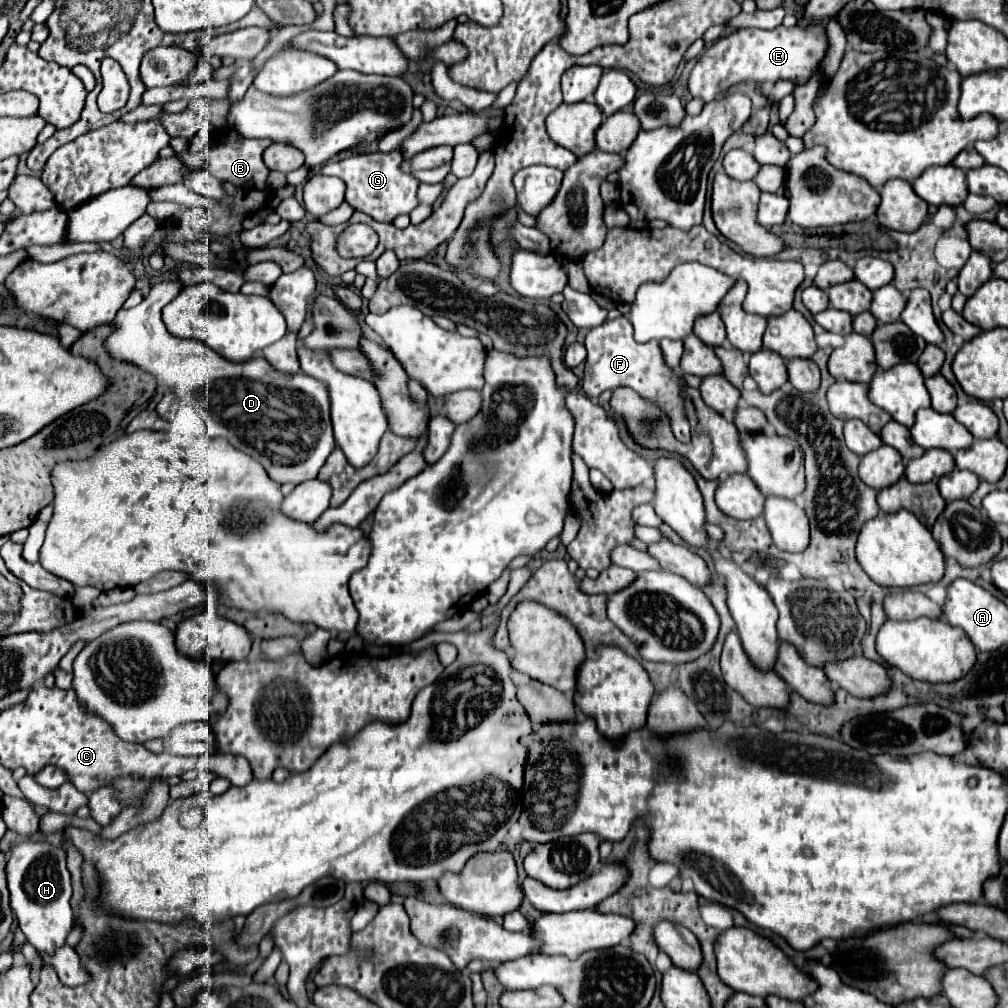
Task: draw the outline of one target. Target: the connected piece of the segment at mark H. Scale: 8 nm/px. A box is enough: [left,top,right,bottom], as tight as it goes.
[7,843,73,955]

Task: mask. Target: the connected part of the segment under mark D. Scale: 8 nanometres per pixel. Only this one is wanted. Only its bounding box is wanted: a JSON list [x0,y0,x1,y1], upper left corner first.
[105,281,335,485]

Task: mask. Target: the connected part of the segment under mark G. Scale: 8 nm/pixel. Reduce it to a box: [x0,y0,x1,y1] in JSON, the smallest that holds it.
[317,151,417,223]

